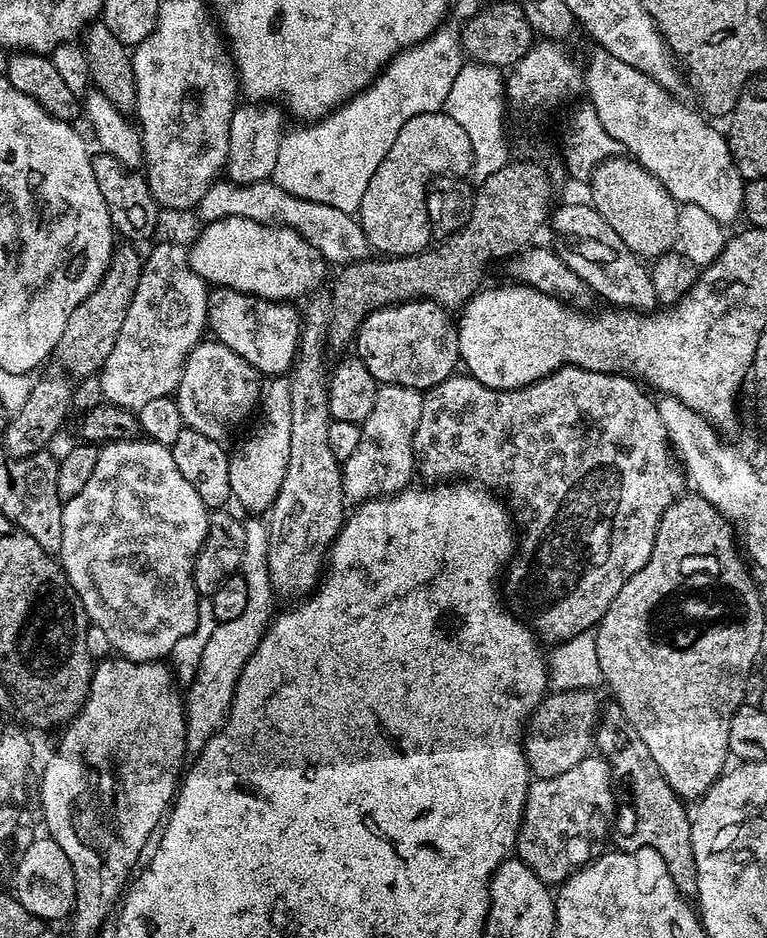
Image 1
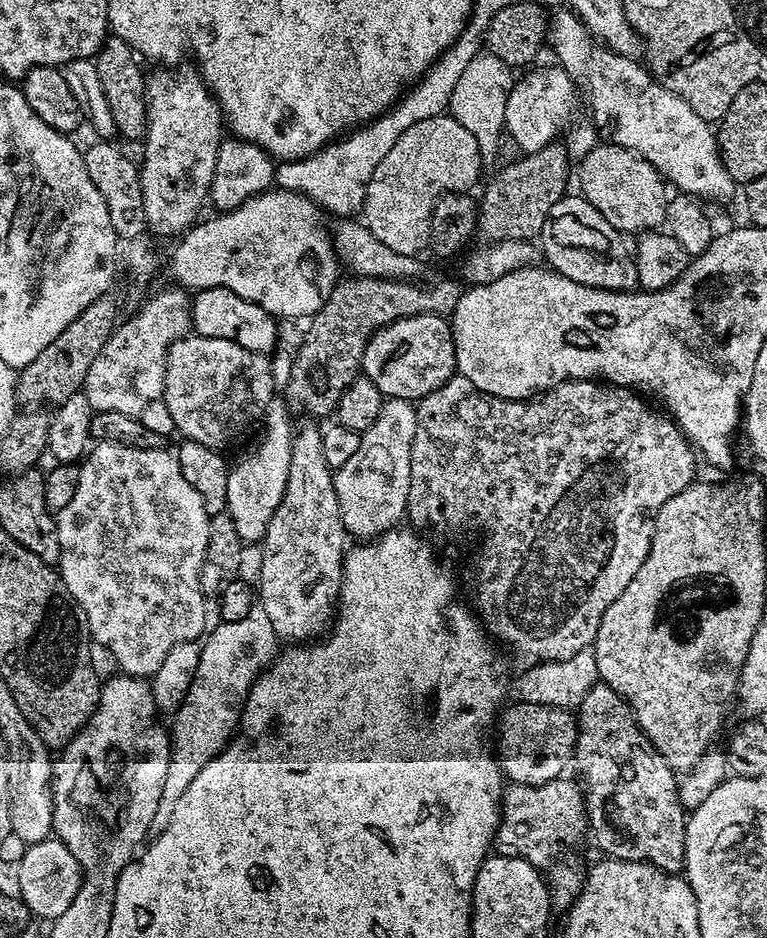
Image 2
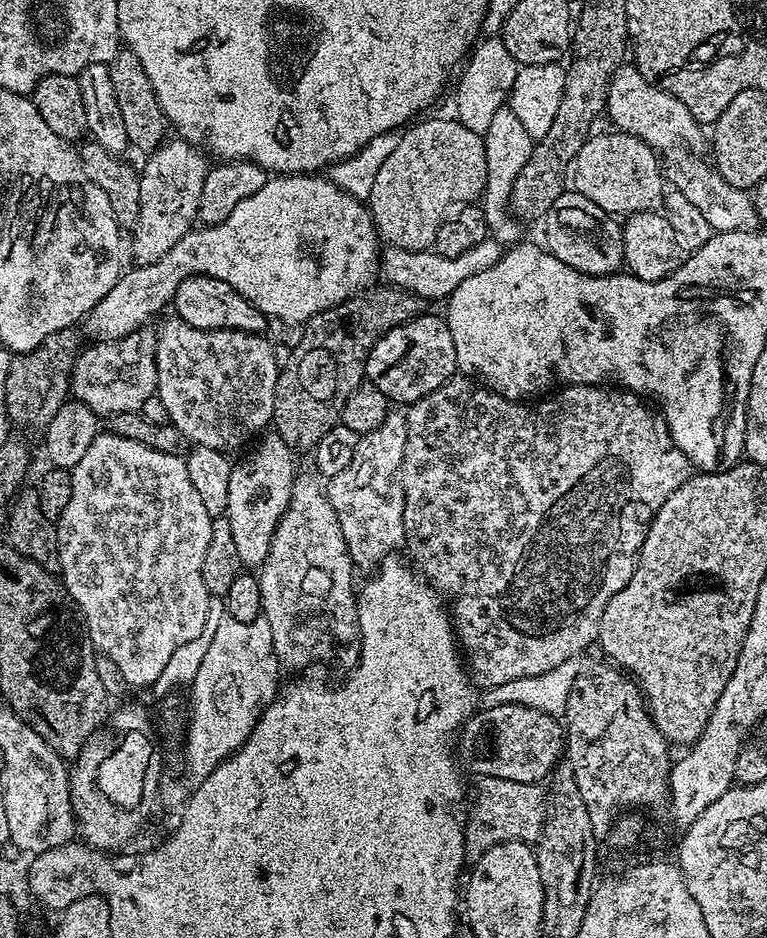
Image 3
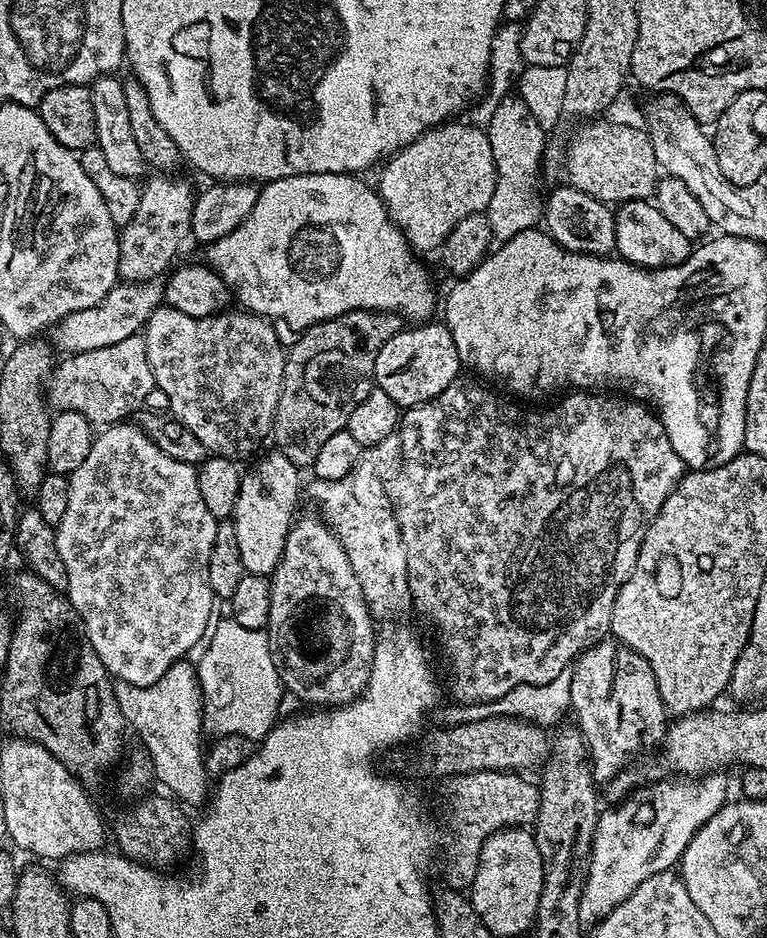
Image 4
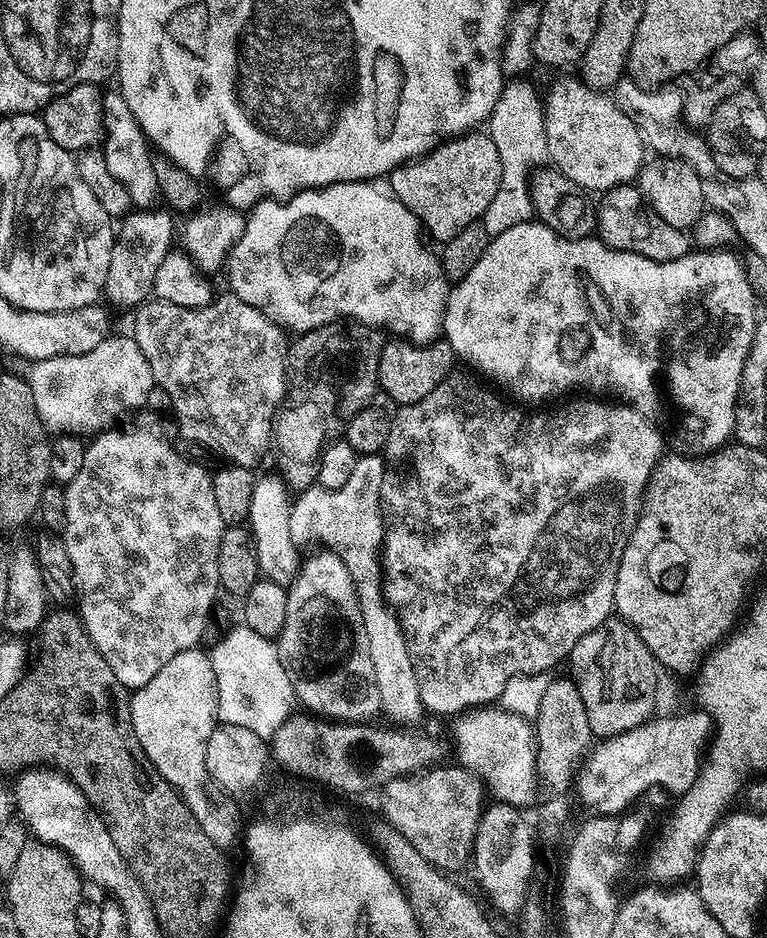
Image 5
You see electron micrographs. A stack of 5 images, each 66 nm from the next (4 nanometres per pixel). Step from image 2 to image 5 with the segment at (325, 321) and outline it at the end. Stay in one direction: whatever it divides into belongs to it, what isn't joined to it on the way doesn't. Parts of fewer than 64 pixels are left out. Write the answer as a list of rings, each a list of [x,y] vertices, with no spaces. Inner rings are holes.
[[[337,322],[334,324],[324,324],[321,328],[315,328],[309,332],[301,332],[295,337],[296,341],[289,343],[286,348],[286,391],[284,394],[284,401],[280,403],[276,410],[276,418],[272,422],[272,444],[274,445],[274,452],[280,457],[277,458],[276,464],[279,475],[283,477],[289,489],[303,490],[305,488],[313,487],[317,483],[316,467],[320,464],[320,453],[324,451],[326,445],[337,439],[343,433],[344,429],[348,427],[350,418],[354,418],[354,414],[358,414],[358,410],[362,410],[367,404],[372,403],[372,399],[378,395],[378,385],[380,379],[378,378],[378,362],[380,355],[386,343],[386,336],[379,328],[371,328],[368,324],[359,322]]]

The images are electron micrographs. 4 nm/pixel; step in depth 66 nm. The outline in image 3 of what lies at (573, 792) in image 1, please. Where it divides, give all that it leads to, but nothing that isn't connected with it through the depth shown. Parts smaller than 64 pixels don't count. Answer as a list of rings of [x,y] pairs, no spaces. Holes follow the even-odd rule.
[[[484,778],[479,781],[476,801],[470,804],[466,816],[466,856],[475,862],[488,848],[495,844],[506,844],[511,840],[535,845],[544,829],[544,820],[548,816],[549,805],[546,792],[540,784],[510,782],[502,778]]]

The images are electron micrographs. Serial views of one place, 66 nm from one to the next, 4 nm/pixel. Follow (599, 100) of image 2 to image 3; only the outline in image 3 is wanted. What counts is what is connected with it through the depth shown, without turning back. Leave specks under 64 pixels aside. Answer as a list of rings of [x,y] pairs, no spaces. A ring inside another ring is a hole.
[[[625,62],[617,68],[608,83],[608,104],[606,116],[613,120],[615,127],[622,132],[629,132],[646,142],[653,150],[672,148],[675,144],[684,144],[702,132],[696,119],[666,90],[662,90],[655,82],[647,80],[631,63]]]

